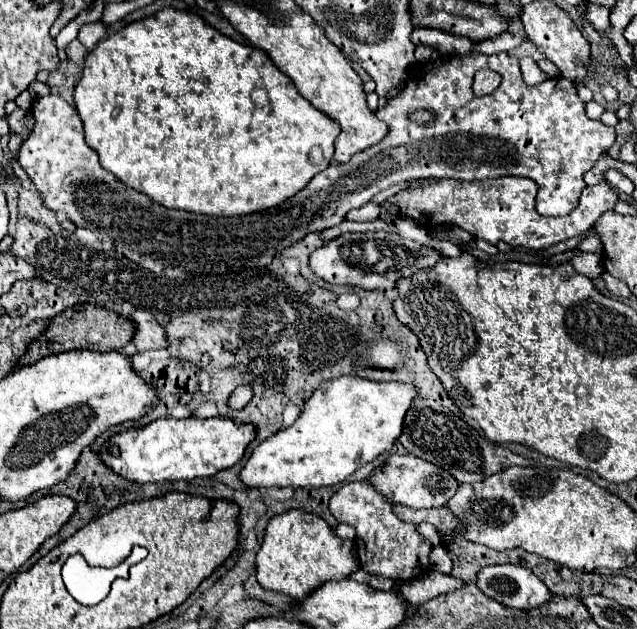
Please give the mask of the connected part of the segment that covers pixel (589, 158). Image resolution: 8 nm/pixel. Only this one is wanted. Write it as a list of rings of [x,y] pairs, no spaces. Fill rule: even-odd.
[[[498,53],[498,55],[474,55],[474,57],[438,57],[430,63],[416,63],[416,67],[410,71],[408,75],[408,83],[406,87],[402,89],[402,93],[394,99],[388,101],[388,107],[382,109],[382,111],[376,111],[376,115],[390,127],[390,133],[374,147],[362,151],[362,153],[356,153],[348,163],[344,165],[338,165],[338,163],[330,163],[328,169],[324,169],[322,173],[318,173],[300,193],[296,193],[294,197],[286,199],[284,203],[280,203],[278,207],[272,207],[268,211],[260,211],[260,213],[252,213],[252,215],[244,215],[244,217],[210,217],[210,215],[196,215],[196,213],[188,213],[188,211],[176,211],[176,209],[164,209],[164,207],[156,207],[152,203],[152,199],[148,199],[144,193],[138,193],[130,187],[126,187],[122,181],[118,181],[112,173],[108,173],[106,169],[100,167],[98,163],[98,155],[84,143],[84,131],[82,131],[82,119],[78,115],[78,111],[66,103],[62,97],[58,95],[48,95],[48,97],[42,97],[42,99],[36,99],[32,103],[32,109],[30,109],[32,117],[34,117],[34,127],[30,129],[30,135],[28,139],[24,141],[22,149],[20,149],[20,157],[18,157],[18,163],[20,167],[28,173],[28,177],[32,179],[32,183],[36,185],[36,191],[40,193],[42,197],[42,203],[44,207],[48,207],[50,211],[54,213],[66,213],[68,219],[76,225],[76,227],[86,227],[90,231],[94,231],[98,235],[98,239],[102,243],[112,243],[116,249],[124,249],[124,257],[128,257],[130,261],[134,259],[136,265],[160,275],[160,277],[168,277],[168,279],[192,279],[196,275],[224,275],[228,271],[244,271],[244,269],[258,269],[258,267],[268,267],[274,259],[274,255],[278,255],[284,247],[288,245],[294,245],[296,241],[300,241],[302,237],[306,237],[308,233],[320,233],[328,227],[334,227],[338,223],[344,221],[346,213],[350,209],[358,209],[362,205],[366,205],[376,193],[384,191],[384,189],[390,189],[392,185],[396,183],[404,183],[404,181],[420,181],[420,179],[428,179],[428,177],[434,177],[434,179],[464,179],[464,181],[476,181],[476,179],[488,179],[488,177],[506,177],[506,175],[518,175],[518,177],[530,177],[538,183],[540,191],[538,191],[538,201],[542,201],[542,207],[538,207],[538,211],[542,215],[568,215],[576,205],[578,205],[578,199],[580,199],[580,193],[582,189],[586,187],[584,183],[584,173],[590,171],[598,157],[608,151],[614,141],[616,141],[616,131],[614,127],[606,127],[604,123],[600,121],[592,121],[588,119],[586,115],[586,103],[578,97],[578,89],[576,89],[576,83],[572,83],[570,79],[564,79],[564,77],[558,77],[558,79],[546,79],[538,85],[526,85],[524,79],[522,79],[522,71],[520,71],[520,63],[518,63],[518,57],[514,55],[508,55],[508,53]],[[480,69],[492,69],[496,71],[500,77],[502,77],[502,83],[500,87],[490,93],[490,95],[484,95],[484,97],[476,97],[474,91],[472,91],[472,81],[474,81],[474,75],[476,71]],[[416,111],[428,111],[434,119],[430,119],[426,125],[416,125],[412,119],[410,119],[410,113],[416,113]]]

